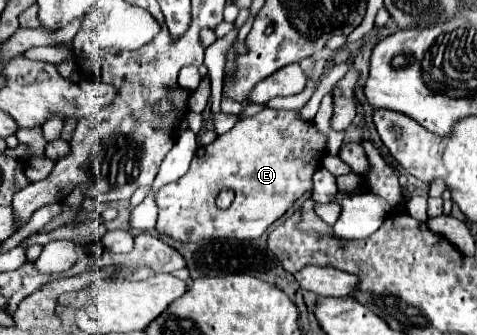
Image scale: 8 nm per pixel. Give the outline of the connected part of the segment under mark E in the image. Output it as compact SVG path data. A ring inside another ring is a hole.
M264 109L248 119L238 121L228 133L218 136L218 139L208 147L198 147L190 169L176 183L168 183L158 189L154 201L158 205L158 223L156 231L166 233L178 241L198 241L198 239L256 239L260 237L276 219L280 219L286 209L312 189L312 175L320 165L324 155L326 137L316 131L312 121L298 119L298 111L276 111ZM220 191L234 191L234 201L228 209L220 209L216 205L216 197Z

